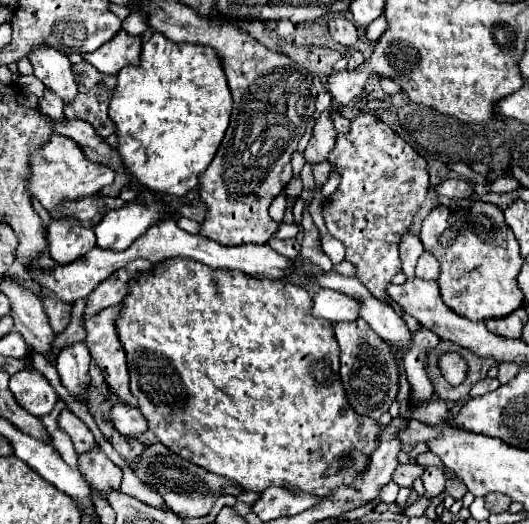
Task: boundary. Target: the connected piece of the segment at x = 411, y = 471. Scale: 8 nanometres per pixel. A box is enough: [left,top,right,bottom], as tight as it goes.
[392,464,424,488]

